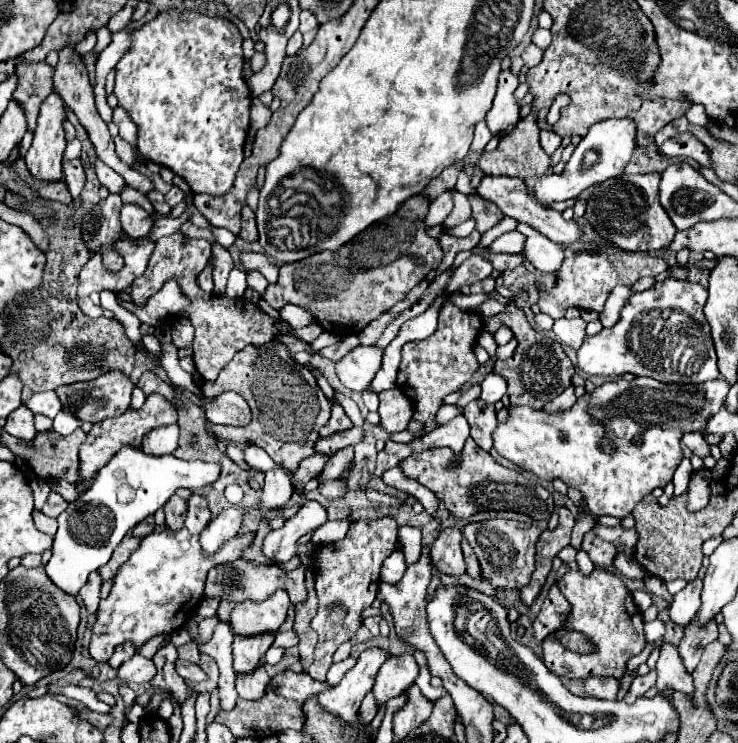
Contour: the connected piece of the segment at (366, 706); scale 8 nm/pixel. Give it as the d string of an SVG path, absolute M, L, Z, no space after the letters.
M368 692L366 694L366 700L362 702L362 708L360 708L360 714L362 714L362 720L368 724L374 716L376 716L376 710L378 708L378 704L376 704L376 696L374 696L374 692Z

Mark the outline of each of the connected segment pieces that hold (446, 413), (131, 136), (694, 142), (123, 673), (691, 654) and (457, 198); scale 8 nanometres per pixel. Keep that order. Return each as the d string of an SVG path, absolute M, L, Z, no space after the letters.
M444 404L444 408L440 408L440 416L436 416L436 418L438 418L438 424L446 424L446 422L452 420L454 416L462 414L462 410L464 410L464 408L458 408L458 406L454 406L454 404Z
M116 108L116 110L114 110L114 124L120 128L120 136L137 149L137 127L134 126L134 122L126 116L126 112L124 112L122 108Z
M684 132L676 138L670 138L668 142L664 142L660 146L660 152L666 156L684 156L684 158L694 158L700 166L704 168L712 168L712 160L710 160L710 152L704 148L704 144L692 136L690 132Z
M134 654L128 662L124 662L118 668L118 678L126 684L136 682L136 684L146 684L152 680L152 674L156 674L156 668L152 664L152 660L146 660L140 654Z
M696 618L684 628L684 638L680 642L680 656L686 664L686 670L692 672L702 656L702 648L710 642L714 642L718 638L718 628L716 628L716 620L708 620L706 624L698 622Z
M452 190L452 200L454 200L454 212L448 216L448 222L444 222L442 226L444 228L454 228L466 220L472 218L472 212L470 212L470 204L468 204L468 198L466 194L458 192L458 190Z

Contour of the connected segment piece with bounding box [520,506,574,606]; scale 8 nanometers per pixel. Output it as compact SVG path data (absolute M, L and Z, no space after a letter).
M560 506L558 514L560 514L560 524L556 526L556 530L544 530L540 535L538 544L536 544L536 570L532 574L530 584L526 584L520 592L522 602L526 606L530 606L534 602L534 598L538 596L538 592L540 592L540 588L542 588L542 584L544 584L550 568L552 568L552 558L556 556L556 552L570 544L574 514L566 506Z

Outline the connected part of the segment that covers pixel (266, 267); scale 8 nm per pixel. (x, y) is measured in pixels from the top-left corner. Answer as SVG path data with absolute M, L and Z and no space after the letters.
M242 254L242 264L244 264L248 270L258 270L258 272L262 272L270 284L276 282L276 276L278 276L276 266L272 266L272 264L264 258L264 254Z

